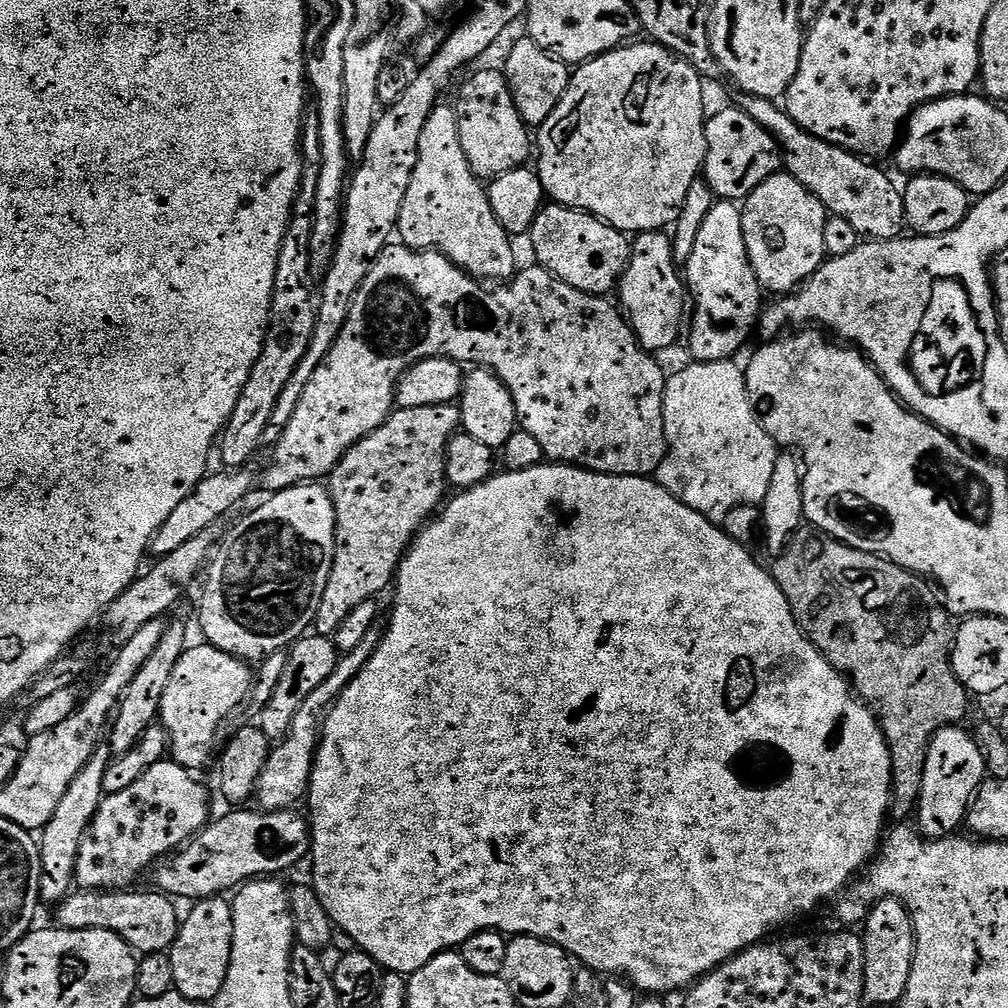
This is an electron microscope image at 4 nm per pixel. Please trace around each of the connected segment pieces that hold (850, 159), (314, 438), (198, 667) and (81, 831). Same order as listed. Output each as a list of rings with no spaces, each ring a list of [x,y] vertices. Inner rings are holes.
[[[747,94],[739,98],[738,106],[776,140],[783,171],[802,182],[831,215],[846,218],[856,233],[868,240],[895,240],[905,231],[901,189],[896,189],[895,182],[882,169],[872,165],[875,163],[802,130],[777,101]]]
[[[392,242],[388,247],[378,254],[374,266],[370,266],[370,274],[362,282],[358,294],[354,294],[354,302],[350,306],[350,314],[344,323],[342,334],[338,342],[330,350],[330,354],[314,370],[314,378],[310,378],[310,383],[306,385],[306,391],[302,393],[302,399],[298,401],[298,407],[294,409],[294,414],[290,418],[286,430],[278,438],[278,442],[271,445],[270,452],[272,457],[268,460],[268,465],[255,476],[251,472],[251,467],[245,466],[235,470],[213,471],[205,475],[203,480],[194,486],[194,490],[186,497],[181,504],[171,512],[170,518],[158,526],[158,530],[152,536],[150,552],[153,557],[159,558],[166,554],[174,554],[178,546],[183,546],[190,542],[190,538],[198,538],[198,534],[209,531],[231,508],[236,508],[252,491],[256,484],[260,488],[265,488],[265,493],[271,494],[281,492],[287,488],[294,487],[295,484],[306,484],[319,481],[321,478],[331,476],[336,469],[336,464],[348,452],[349,448],[355,446],[362,438],[366,438],[374,430],[378,430],[394,411],[396,404],[396,386],[401,376],[412,369],[412,365],[418,360],[429,360],[435,356],[446,356],[449,360],[455,360],[461,366],[479,366],[489,368],[494,375],[499,376],[500,380],[510,390],[514,398],[516,407],[516,418],[519,427],[526,434],[534,434],[538,438],[538,443],[542,445],[545,457],[549,461],[561,464],[575,464],[577,468],[588,468],[592,472],[601,472],[607,476],[647,476],[651,477],[658,470],[658,466],[664,460],[664,455],[668,452],[668,443],[664,433],[664,386],[666,383],[666,373],[659,368],[656,356],[648,352],[636,340],[636,334],[632,331],[631,323],[626,319],[625,313],[621,311],[615,303],[612,304],[604,296],[591,296],[588,292],[574,290],[566,282],[562,282],[554,274],[550,274],[544,268],[531,266],[532,268],[521,267],[516,275],[507,282],[497,283],[489,286],[481,282],[474,276],[469,276],[463,272],[454,262],[450,262],[448,257],[435,250],[417,250],[407,248],[402,243]]]
[[[200,642],[200,645],[189,646],[184,649],[182,658],[178,658],[178,666],[174,666],[174,674],[170,674],[170,683],[162,693],[162,706],[160,707],[159,723],[168,731],[171,759],[189,772],[199,773],[199,768],[204,768],[208,763],[213,763],[218,752],[216,739],[219,738],[219,728],[223,726],[224,719],[243,705],[249,699],[253,687],[254,672],[249,665],[238,656],[231,656],[218,650],[213,644]]]
[[[101,742],[90,754],[90,762],[78,770],[74,782],[70,782],[70,790],[62,794],[62,802],[58,802],[58,810],[54,810],[54,818],[38,836],[40,845],[40,898],[45,905],[59,905],[65,896],[73,891],[76,879],[76,863],[78,850],[82,846],[82,838],[88,833],[90,822],[105,798],[104,779],[106,770],[114,759],[114,753],[107,743]]]

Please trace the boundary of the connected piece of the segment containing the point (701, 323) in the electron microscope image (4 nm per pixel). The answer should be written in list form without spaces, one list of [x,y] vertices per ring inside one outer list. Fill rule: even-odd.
[[[720,200],[710,214],[706,214],[702,230],[698,230],[698,242],[694,242],[694,254],[690,254],[686,265],[686,288],[690,300],[696,303],[686,332],[691,359],[696,362],[733,359],[735,352],[747,342],[748,335],[751,332],[753,335],[762,311],[762,289],[746,250],[739,203]]]

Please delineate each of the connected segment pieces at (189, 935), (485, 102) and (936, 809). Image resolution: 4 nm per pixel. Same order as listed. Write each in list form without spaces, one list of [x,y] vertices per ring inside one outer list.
[[[212,896],[209,900],[198,900],[191,905],[192,908],[183,917],[178,938],[172,944],[168,957],[174,966],[174,988],[181,996],[197,1000],[201,1006],[215,1001],[216,995],[222,990],[226,982],[226,974],[232,965],[232,943],[234,942],[234,914],[232,905],[227,899]]]
[[[484,68],[476,72],[460,88],[460,93],[454,99],[456,117],[458,118],[458,138],[462,142],[462,154],[466,154],[466,162],[470,170],[481,181],[490,182],[502,174],[506,174],[515,168],[523,168],[529,163],[534,152],[534,140],[528,137],[529,125],[518,114],[514,106],[514,98],[510,94],[508,79],[504,77],[503,71],[492,68]]]
[[[964,726],[939,728],[928,747],[928,757],[924,763],[918,816],[919,831],[927,839],[943,840],[953,835],[959,824],[965,823],[969,808],[976,799],[976,791],[986,779],[986,752],[976,745],[976,740]]]

